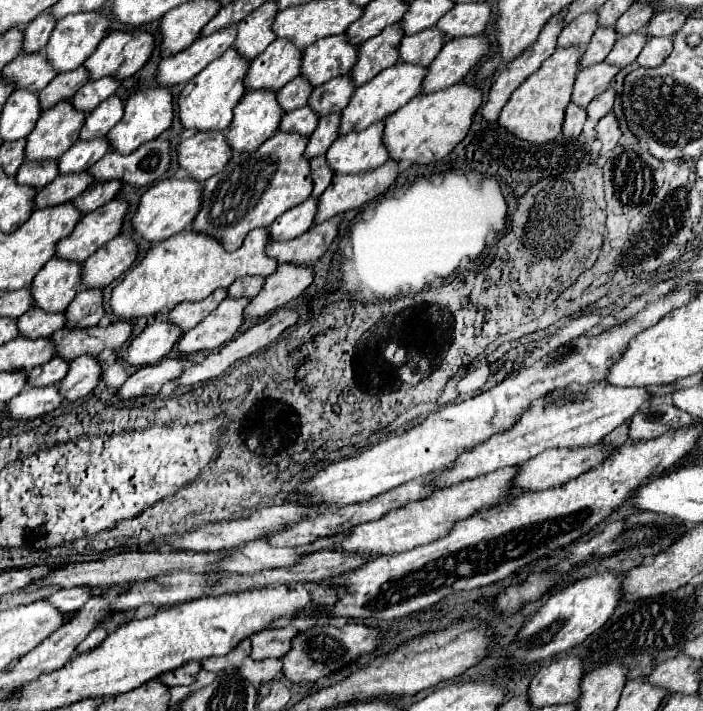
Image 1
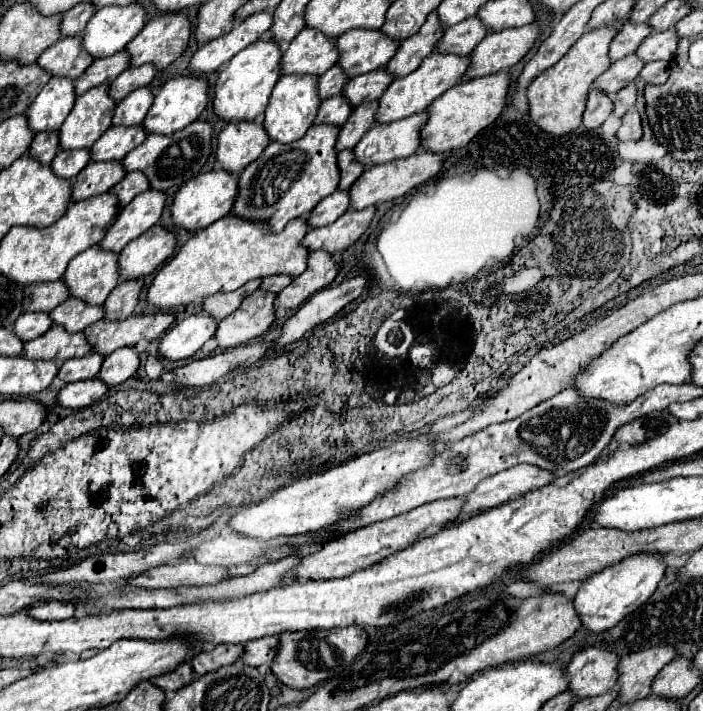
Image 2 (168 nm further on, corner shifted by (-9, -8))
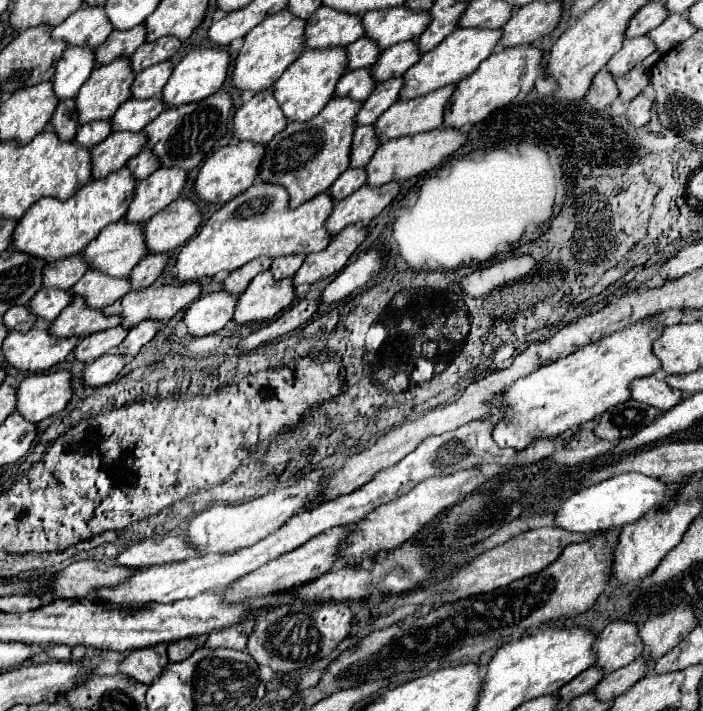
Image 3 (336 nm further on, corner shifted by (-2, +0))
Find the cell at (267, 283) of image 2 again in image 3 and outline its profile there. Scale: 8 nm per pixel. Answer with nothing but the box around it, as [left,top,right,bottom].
[272,254,306,280]

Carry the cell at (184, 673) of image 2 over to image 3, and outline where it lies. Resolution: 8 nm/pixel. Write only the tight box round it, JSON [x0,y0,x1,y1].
[118,644,168,684]

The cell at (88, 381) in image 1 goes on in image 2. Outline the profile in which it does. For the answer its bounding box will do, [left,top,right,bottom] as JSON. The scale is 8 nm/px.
[97,348,139,388]

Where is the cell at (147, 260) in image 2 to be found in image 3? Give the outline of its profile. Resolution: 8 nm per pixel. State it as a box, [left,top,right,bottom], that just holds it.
[144,198,202,252]

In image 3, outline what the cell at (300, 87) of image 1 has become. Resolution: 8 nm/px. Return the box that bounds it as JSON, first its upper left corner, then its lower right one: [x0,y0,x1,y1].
[346,38,382,70]

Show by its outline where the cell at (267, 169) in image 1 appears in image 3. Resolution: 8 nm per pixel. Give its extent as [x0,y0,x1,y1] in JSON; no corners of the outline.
[258,98,364,208]

